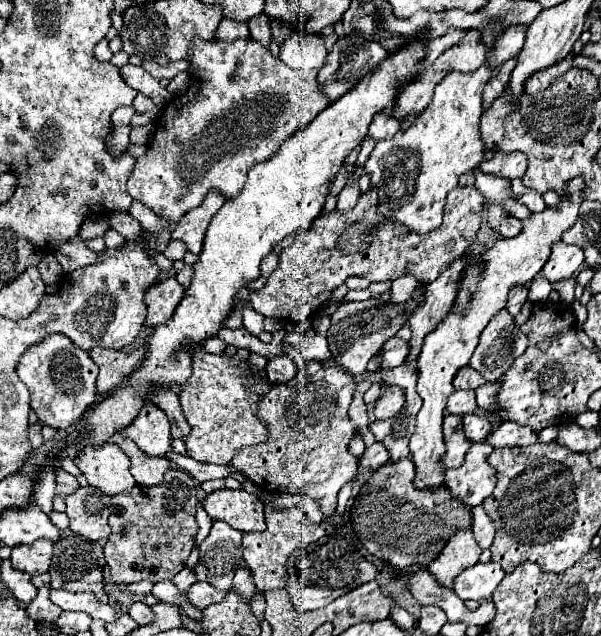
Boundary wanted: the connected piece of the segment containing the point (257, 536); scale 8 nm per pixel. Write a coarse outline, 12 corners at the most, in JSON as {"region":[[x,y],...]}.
{"region":[[265,506],[263,532],[241,538],[261,592],[285,588],[293,550],[325,536],[299,506]]}

